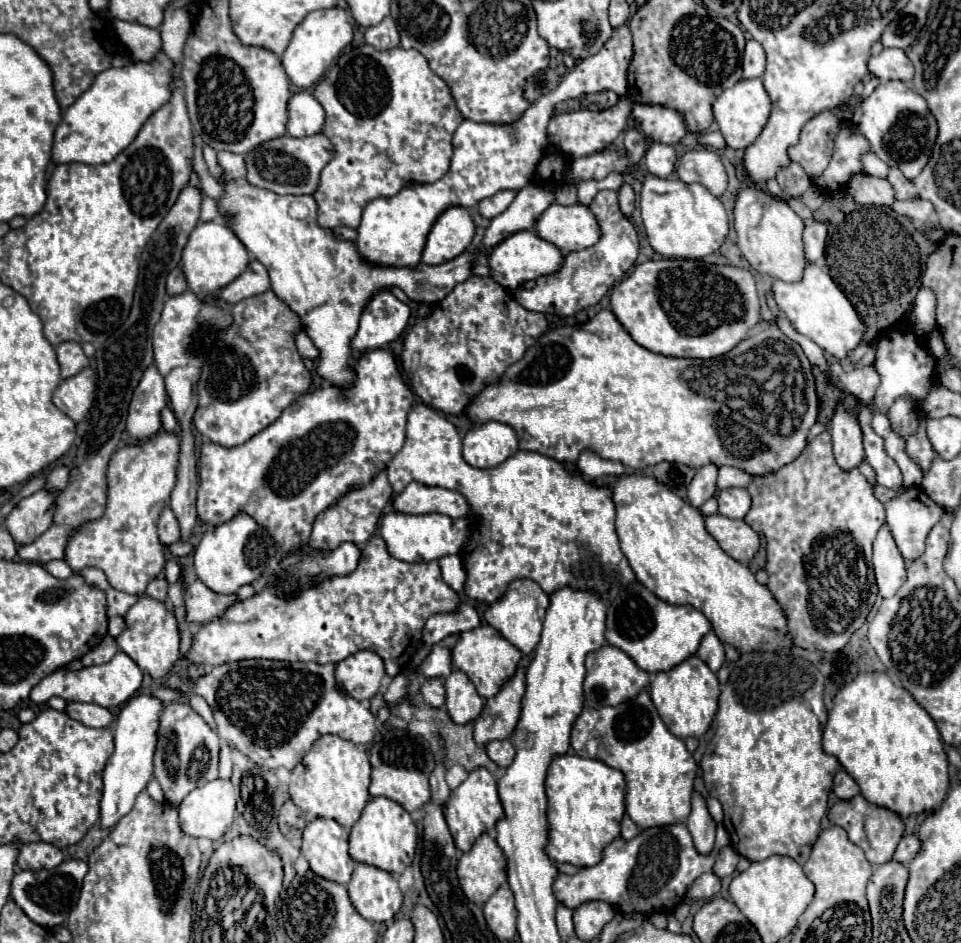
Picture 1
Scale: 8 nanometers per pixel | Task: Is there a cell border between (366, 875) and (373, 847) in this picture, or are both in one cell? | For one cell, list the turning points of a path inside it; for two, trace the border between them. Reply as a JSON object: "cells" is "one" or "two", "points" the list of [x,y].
{"cells":"two","points":[[357,863],[364,863],[369,864],[370,866],[376,866],[377,869],[386,870],[386,872],[395,875]]}

